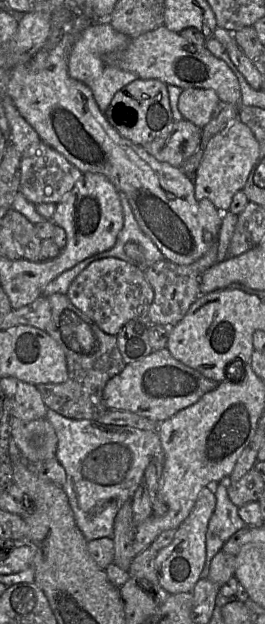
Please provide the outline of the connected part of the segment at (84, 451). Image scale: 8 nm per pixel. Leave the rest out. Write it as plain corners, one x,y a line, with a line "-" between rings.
52,409
47,410
46,418
54,427
58,438
56,459
67,474
62,488
68,497
78,528
87,541
113,537
115,517
124,503
130,501
137,488
144,483
147,466
152,459
164,458
157,430
71,419

